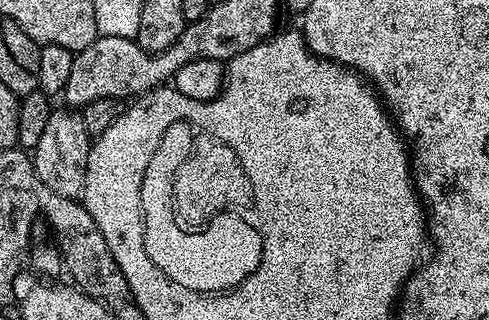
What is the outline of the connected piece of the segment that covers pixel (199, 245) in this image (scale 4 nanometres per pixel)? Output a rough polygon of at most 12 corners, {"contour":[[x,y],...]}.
{"contour":[[170,124],[143,174],[143,248],[168,279],[236,284],[259,258],[242,222],[186,238],[171,223],[172,171],[188,153]]}

